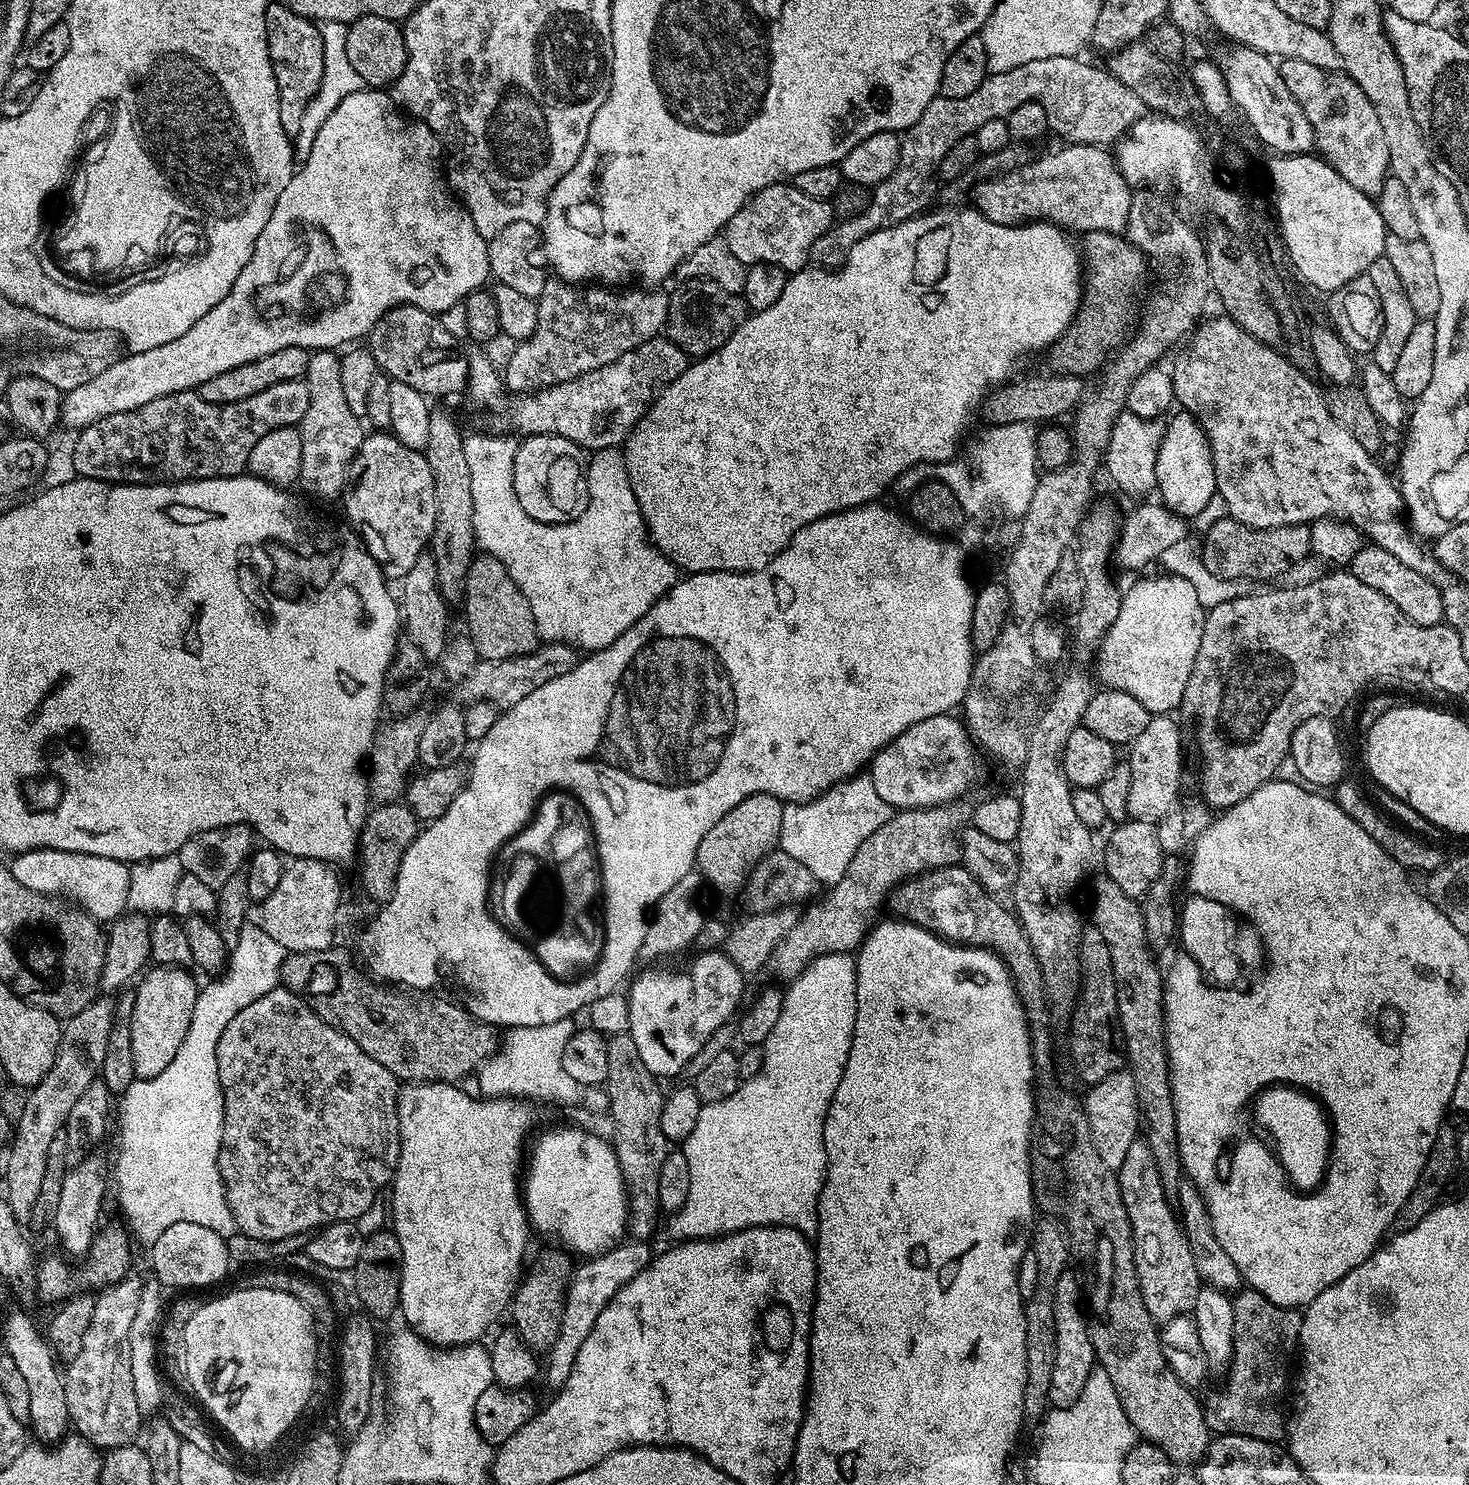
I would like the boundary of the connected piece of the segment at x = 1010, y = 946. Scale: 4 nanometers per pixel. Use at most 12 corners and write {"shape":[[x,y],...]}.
{"shape":[[944,866],[944,916],[907,921],[1001,956],[1028,1013],[1032,1061],[1052,1068],[1043,970],[1014,911]]}

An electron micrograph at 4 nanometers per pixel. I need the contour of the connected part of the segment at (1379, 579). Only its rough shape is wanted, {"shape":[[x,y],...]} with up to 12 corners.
{"shape":[[1365,543],[1350,570],[1418,626],[1445,623],[1435,579]]}

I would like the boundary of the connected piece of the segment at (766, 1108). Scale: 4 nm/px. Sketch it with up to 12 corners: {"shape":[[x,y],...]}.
{"shape":[[856,962],[787,985],[762,1070],[682,1142],[676,1242],[816,1235]]}

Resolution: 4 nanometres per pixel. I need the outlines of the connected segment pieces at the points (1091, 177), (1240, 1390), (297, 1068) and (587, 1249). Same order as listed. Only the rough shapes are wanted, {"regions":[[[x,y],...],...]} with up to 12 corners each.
{"regions":[[[1068,144],[981,179],[999,224],[1125,231],[1134,192],[1115,155]],[[1240,1290],[1213,1433],[1280,1442],[1302,1315]],[[278,986],[218,1038],[237,1229],[359,1221],[396,1076]],[[548,1128],[526,1160],[529,1225],[577,1257],[628,1232],[616,1149]]]}

